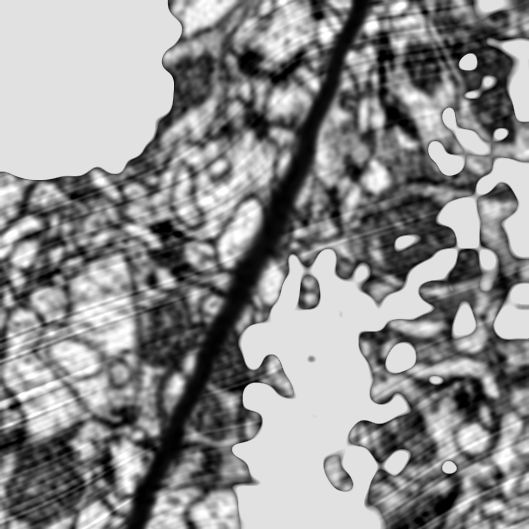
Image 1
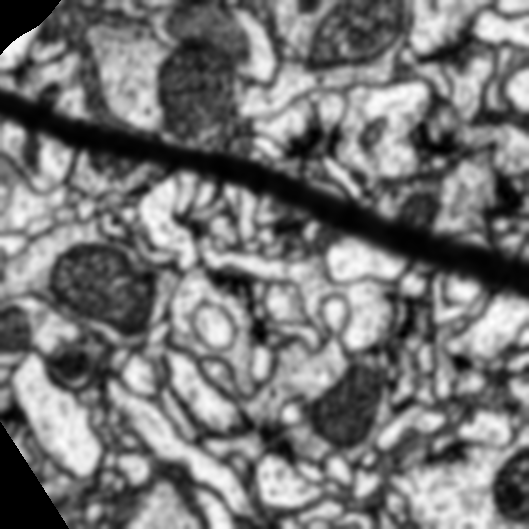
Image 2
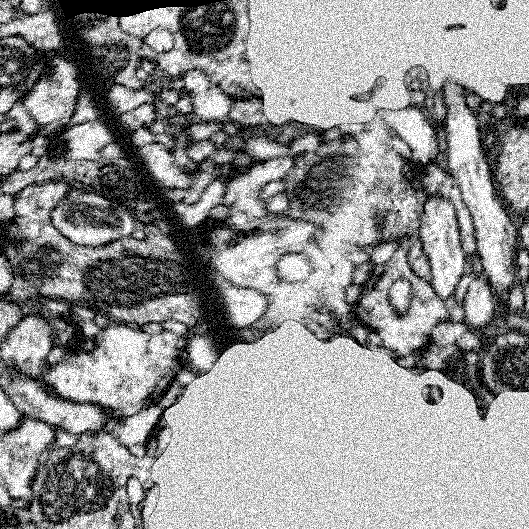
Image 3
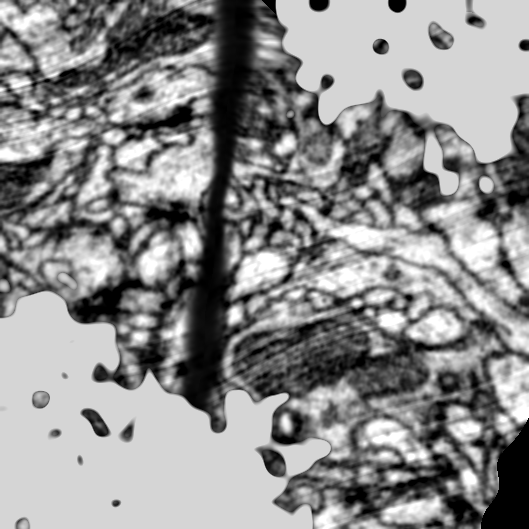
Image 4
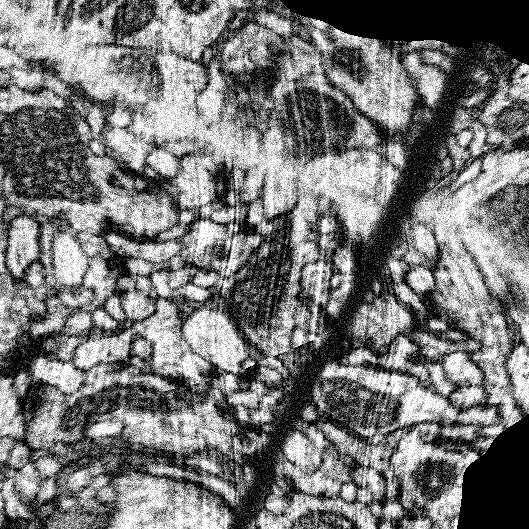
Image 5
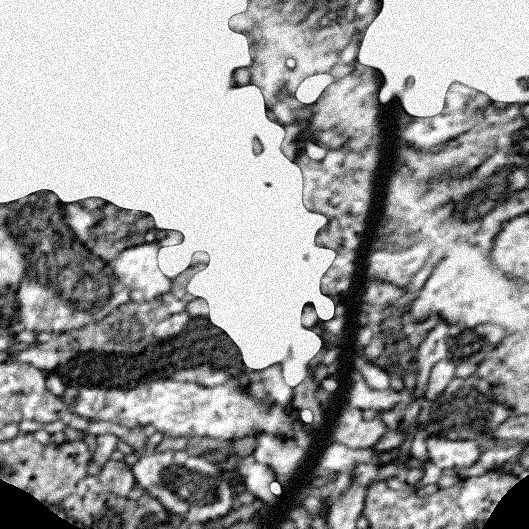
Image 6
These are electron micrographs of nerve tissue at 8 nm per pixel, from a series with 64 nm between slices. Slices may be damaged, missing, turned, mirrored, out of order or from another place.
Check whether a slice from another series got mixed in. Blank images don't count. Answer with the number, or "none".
6

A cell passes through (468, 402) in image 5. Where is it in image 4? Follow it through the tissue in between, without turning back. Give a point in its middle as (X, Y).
(469, 430)

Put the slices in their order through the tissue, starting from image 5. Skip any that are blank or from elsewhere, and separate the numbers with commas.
5, 2, 3, 1, 4

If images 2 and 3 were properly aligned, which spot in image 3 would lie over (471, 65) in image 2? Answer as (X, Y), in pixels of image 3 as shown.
(18, 373)

